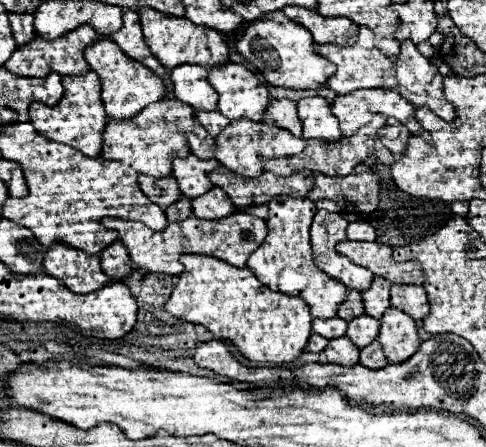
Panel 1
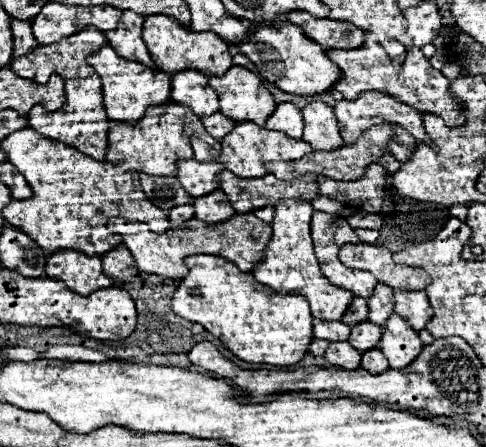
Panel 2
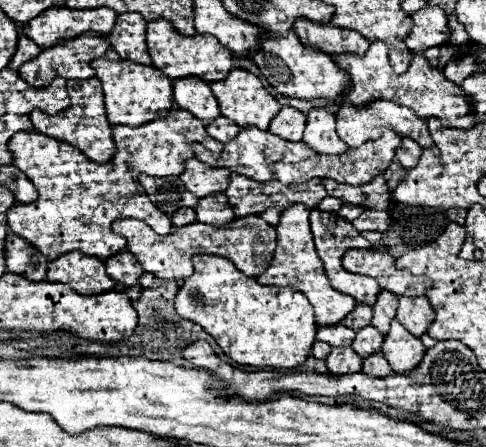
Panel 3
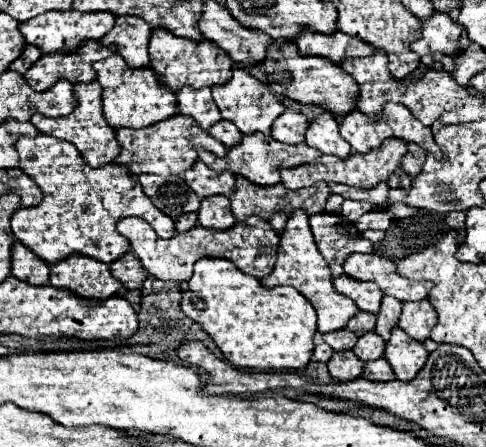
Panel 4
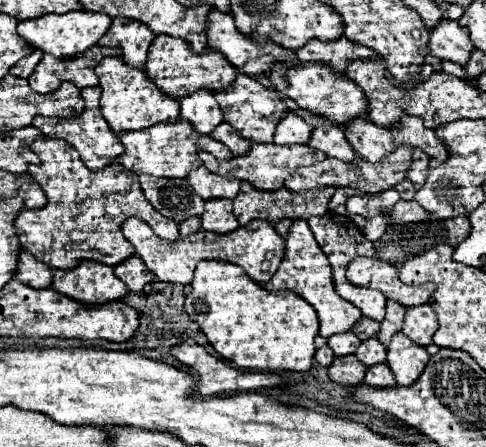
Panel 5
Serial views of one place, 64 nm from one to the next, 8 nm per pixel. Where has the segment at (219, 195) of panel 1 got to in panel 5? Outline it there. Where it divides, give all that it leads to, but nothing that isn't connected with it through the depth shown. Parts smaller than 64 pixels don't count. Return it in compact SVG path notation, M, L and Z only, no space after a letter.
M206 200L202 218L202 230L210 230L216 234L228 234L236 230L238 220L232 214L232 200Z

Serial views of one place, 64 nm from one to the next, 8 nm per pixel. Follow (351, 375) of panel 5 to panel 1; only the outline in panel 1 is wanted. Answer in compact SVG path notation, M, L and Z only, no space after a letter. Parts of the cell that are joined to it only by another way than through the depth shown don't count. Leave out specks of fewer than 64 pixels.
M340 336L336 340L328 340L328 346L324 348L326 360L332 362L332 364L342 364L342 366L356 364L358 362L358 352L360 350L346 336Z

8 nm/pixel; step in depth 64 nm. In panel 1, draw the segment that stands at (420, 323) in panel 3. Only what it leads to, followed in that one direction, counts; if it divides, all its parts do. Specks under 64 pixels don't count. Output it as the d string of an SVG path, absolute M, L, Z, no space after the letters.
M392 284L390 302L394 308L410 314L414 320L422 320L430 312L424 288L414 284Z

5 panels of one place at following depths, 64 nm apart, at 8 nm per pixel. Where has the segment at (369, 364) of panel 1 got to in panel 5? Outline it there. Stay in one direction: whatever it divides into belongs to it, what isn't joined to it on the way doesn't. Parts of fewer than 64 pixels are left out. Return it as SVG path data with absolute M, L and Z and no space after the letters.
M374 364L372 368L368 368L364 384L376 386L376 388L386 388L386 386L396 386L394 374L388 368L388 364Z

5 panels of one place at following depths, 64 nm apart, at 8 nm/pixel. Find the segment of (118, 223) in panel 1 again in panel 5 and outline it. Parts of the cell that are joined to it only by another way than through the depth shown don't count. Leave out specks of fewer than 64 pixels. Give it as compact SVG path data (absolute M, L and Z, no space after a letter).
M128 218L122 224L122 234L130 240L130 244L136 248L136 254L142 258L146 268L158 280L178 282L178 284L190 284L192 282L194 268L200 260L224 260L224 262L238 264L246 270L246 274L254 282L264 284L274 276L274 272L276 272L276 268L282 260L282 254L284 254L284 238L278 236L276 230L272 228L272 224L268 224L264 220L254 220L252 230L250 230L250 226L240 226L240 228L236 228L236 232L228 232L224 236L200 230L200 232L188 234L186 238L166 242L166 240L158 238L144 220Z

